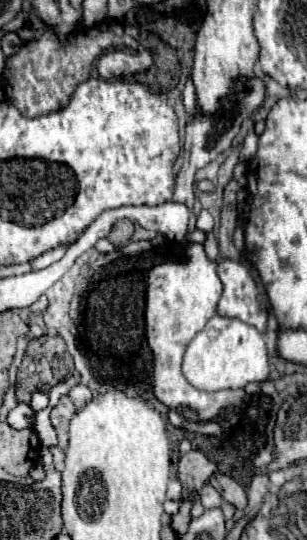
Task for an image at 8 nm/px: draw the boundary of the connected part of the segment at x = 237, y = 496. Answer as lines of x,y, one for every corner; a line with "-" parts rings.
215,473
215,475
209,477
209,485
215,487
221,493
221,497
225,501
229,501
235,509
243,509
247,505
247,493
245,493
245,489
235,479
231,479
229,475

